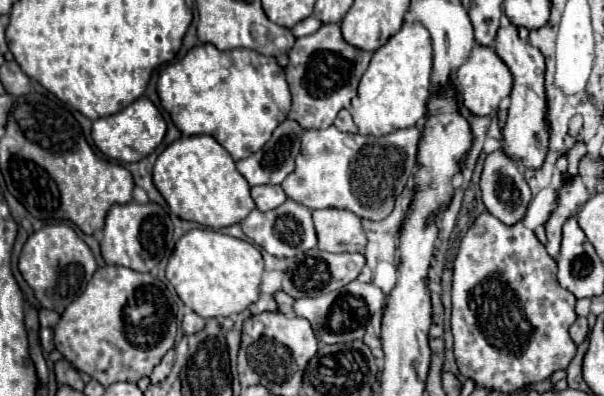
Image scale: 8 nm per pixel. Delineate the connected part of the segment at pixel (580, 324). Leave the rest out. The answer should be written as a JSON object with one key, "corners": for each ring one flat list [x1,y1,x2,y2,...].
{"corners":[[578,317,572,327,570,327,570,337,574,343,582,343,584,337,588,335,588,323,586,323,586,317]]}

